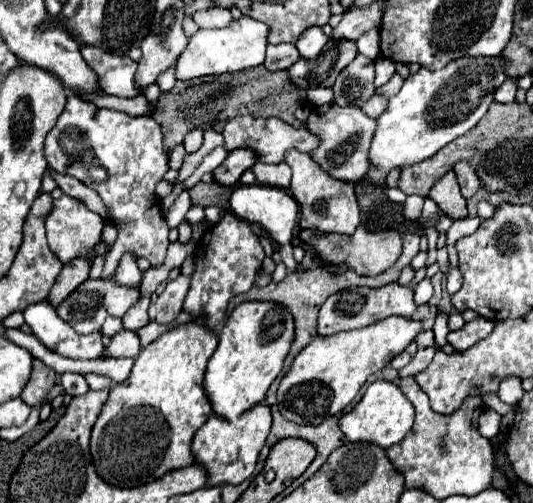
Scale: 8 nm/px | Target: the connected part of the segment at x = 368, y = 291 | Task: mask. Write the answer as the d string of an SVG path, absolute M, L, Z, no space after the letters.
M387 284L381 288L347 288L341 290L325 300L325 304L319 310L319 326L317 332L321 336L331 336L341 330L357 330L365 328L377 320L383 320L387 316L403 316L411 318L415 312L415 302L413 302L413 290L409 286L401 284Z

